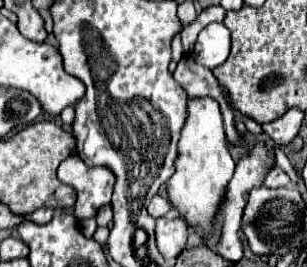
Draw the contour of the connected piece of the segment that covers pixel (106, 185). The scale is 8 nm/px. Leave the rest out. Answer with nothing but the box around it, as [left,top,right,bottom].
[59,154,115,220]

